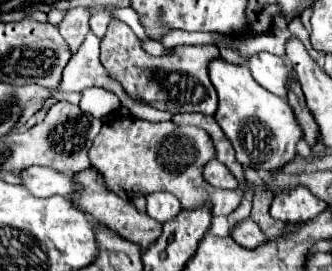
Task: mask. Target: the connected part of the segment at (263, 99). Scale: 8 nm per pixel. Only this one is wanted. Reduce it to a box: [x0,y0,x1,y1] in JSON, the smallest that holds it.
[209,58,303,172]

